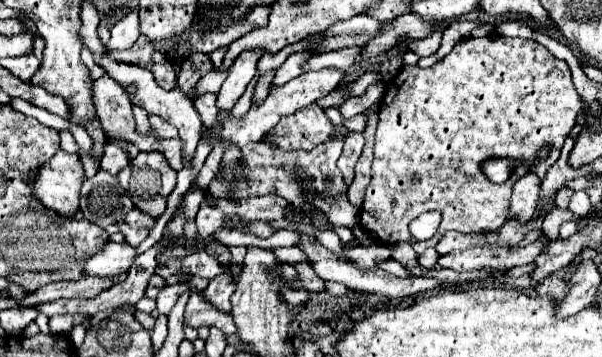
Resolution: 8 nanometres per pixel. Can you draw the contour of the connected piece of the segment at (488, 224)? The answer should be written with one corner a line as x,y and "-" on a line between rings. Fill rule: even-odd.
467,37
461,39
445,59
437,61
429,69
403,65
395,79
389,81
387,93
381,101
379,127
375,135
373,177
367,185
359,213
361,227
371,231
371,235
381,243
409,243
409,223
425,211
439,211
443,221
435,237
429,239
429,247
435,247
435,243
439,243
449,229
469,235
499,231
509,211
515,181
527,175
531,169
521,167
511,173
507,183
495,185
483,175
481,163
491,157
533,159
537,151
549,143
549,157
537,165
537,175
543,179
547,169
559,159
559,151
575,125
579,111
583,111
583,101
573,87
567,63
553,57
547,47
529,39

